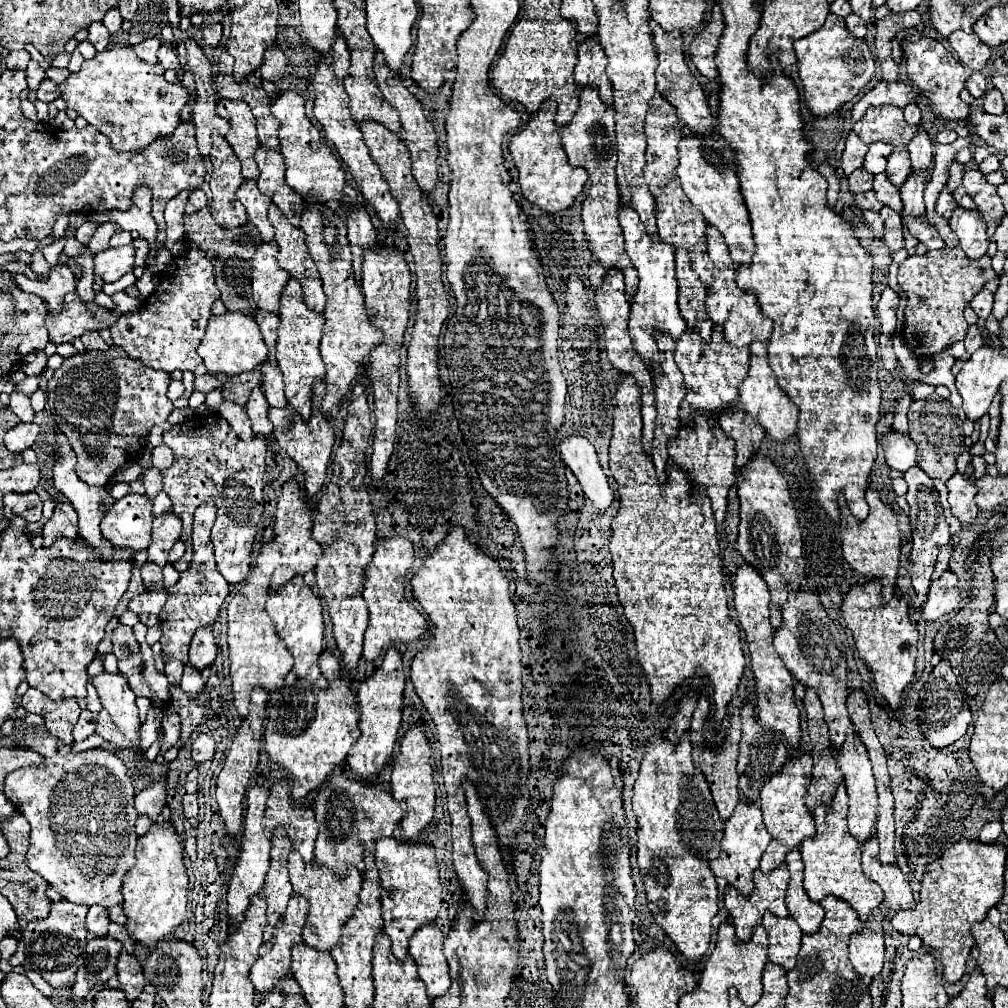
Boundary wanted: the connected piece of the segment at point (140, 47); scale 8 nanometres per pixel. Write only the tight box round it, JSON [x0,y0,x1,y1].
[133,39,161,63]

